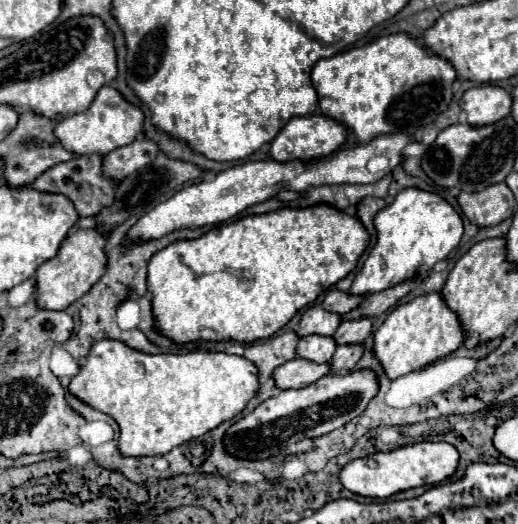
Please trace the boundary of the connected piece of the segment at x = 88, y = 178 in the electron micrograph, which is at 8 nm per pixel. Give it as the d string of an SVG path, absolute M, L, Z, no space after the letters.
M74 157L72 161L54 165L52 169L44 171L26 187L34 187L36 191L42 191L42 193L62 193L74 203L76 213L80 217L92 217L104 205L112 205L112 193L116 191L116 183L102 177L100 165L102 165L102 157Z

